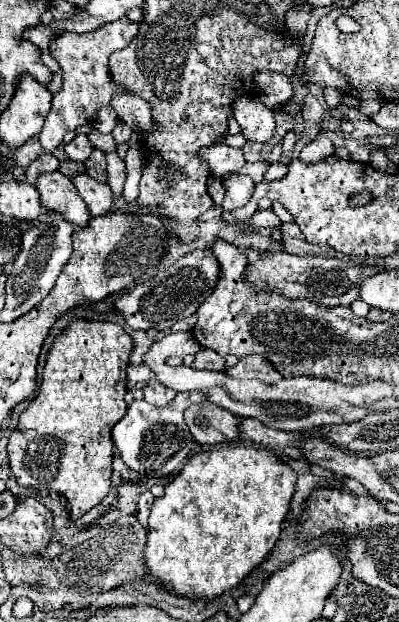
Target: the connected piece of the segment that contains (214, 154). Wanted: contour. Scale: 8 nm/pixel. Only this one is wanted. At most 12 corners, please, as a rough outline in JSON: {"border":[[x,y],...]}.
{"border":[[213,144],[199,156],[219,178],[245,164],[241,150]]}

